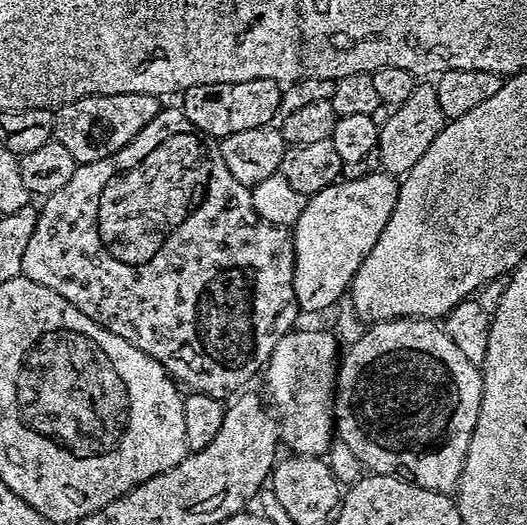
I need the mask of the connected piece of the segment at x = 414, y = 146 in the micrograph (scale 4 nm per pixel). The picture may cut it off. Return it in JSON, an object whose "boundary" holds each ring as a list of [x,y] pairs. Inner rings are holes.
{"boundary":[[[418,83],[415,91],[390,112],[387,123],[379,128],[379,139],[375,150],[376,160],[381,160],[380,168],[390,175],[403,175],[423,159],[424,153],[435,143],[435,135],[443,131],[446,118],[443,107],[439,107],[439,95],[436,84]]]}

